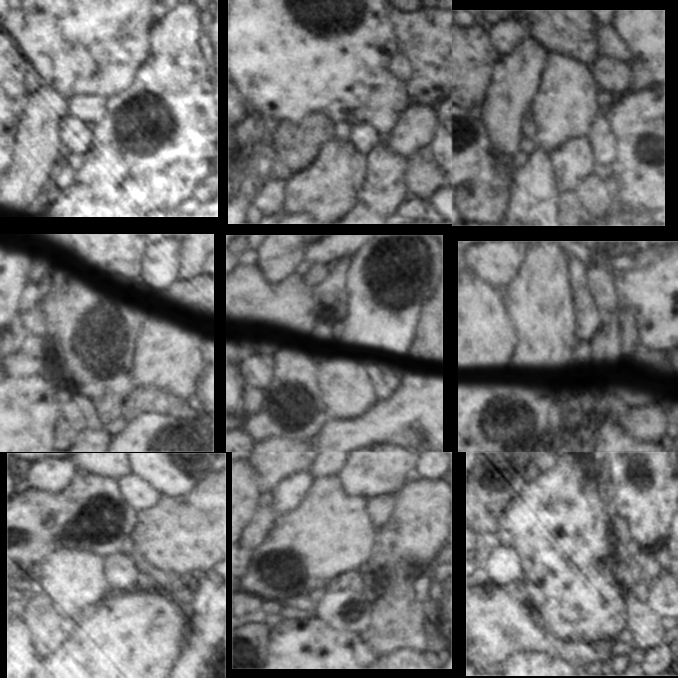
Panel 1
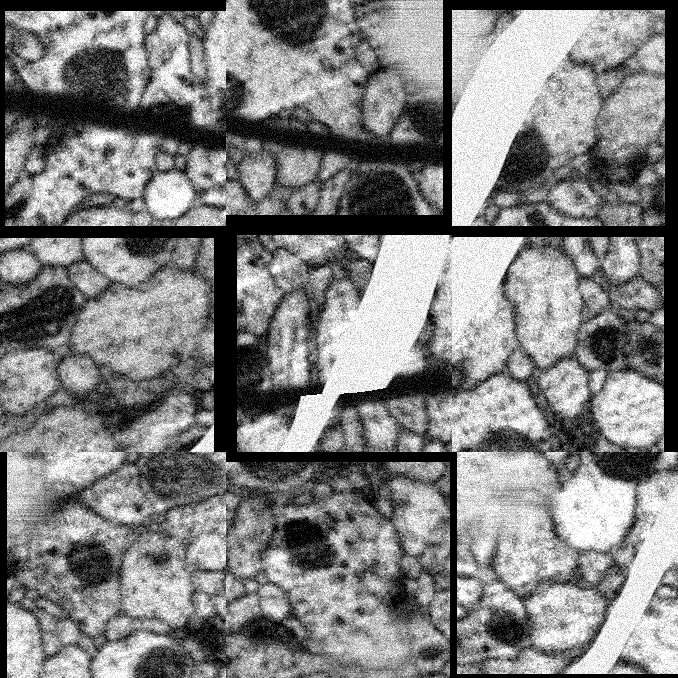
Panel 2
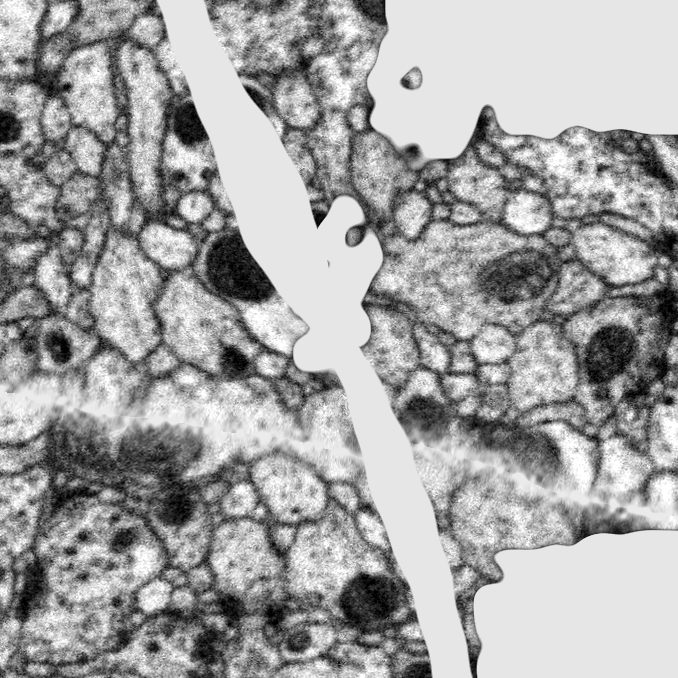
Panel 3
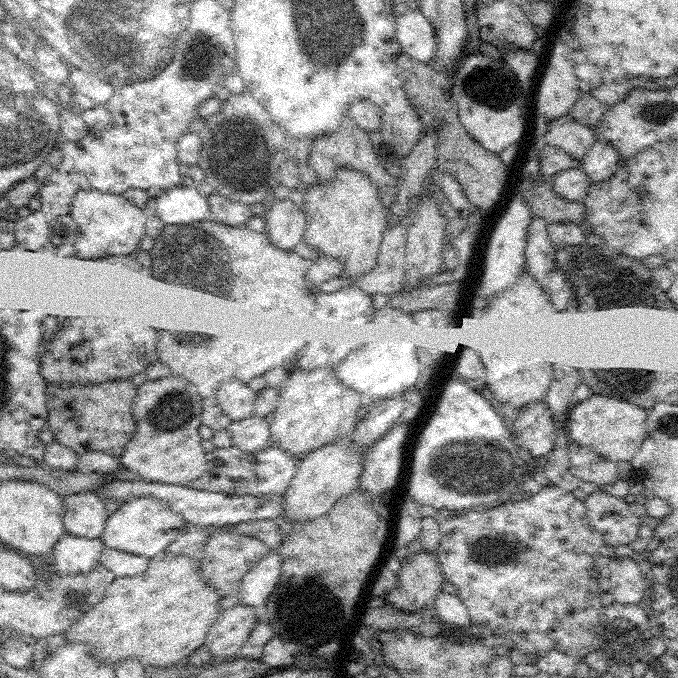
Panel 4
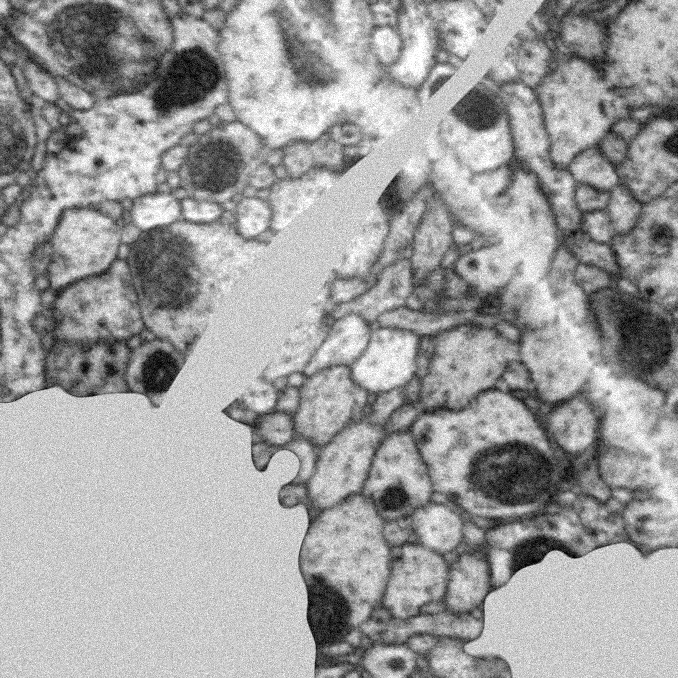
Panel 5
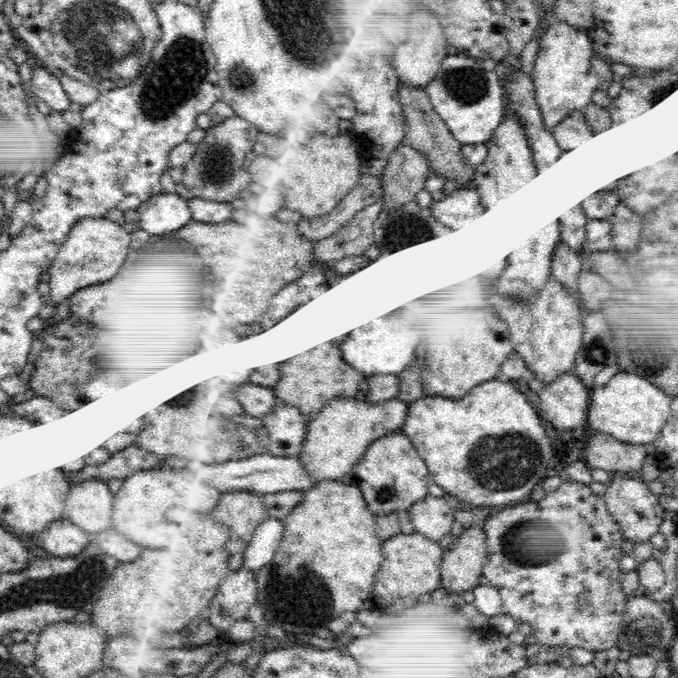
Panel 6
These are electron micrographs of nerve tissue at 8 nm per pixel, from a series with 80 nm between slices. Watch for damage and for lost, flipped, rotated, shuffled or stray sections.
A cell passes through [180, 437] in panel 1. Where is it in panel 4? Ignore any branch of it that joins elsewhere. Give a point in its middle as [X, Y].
[145, 526]

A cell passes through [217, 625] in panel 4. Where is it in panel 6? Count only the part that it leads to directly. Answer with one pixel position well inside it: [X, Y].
[238, 591]

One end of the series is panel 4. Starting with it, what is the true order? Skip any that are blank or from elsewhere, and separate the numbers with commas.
4, 5, 6, 2, 3, 1

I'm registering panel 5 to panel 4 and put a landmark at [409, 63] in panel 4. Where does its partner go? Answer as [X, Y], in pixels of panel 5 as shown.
[377, 74]

